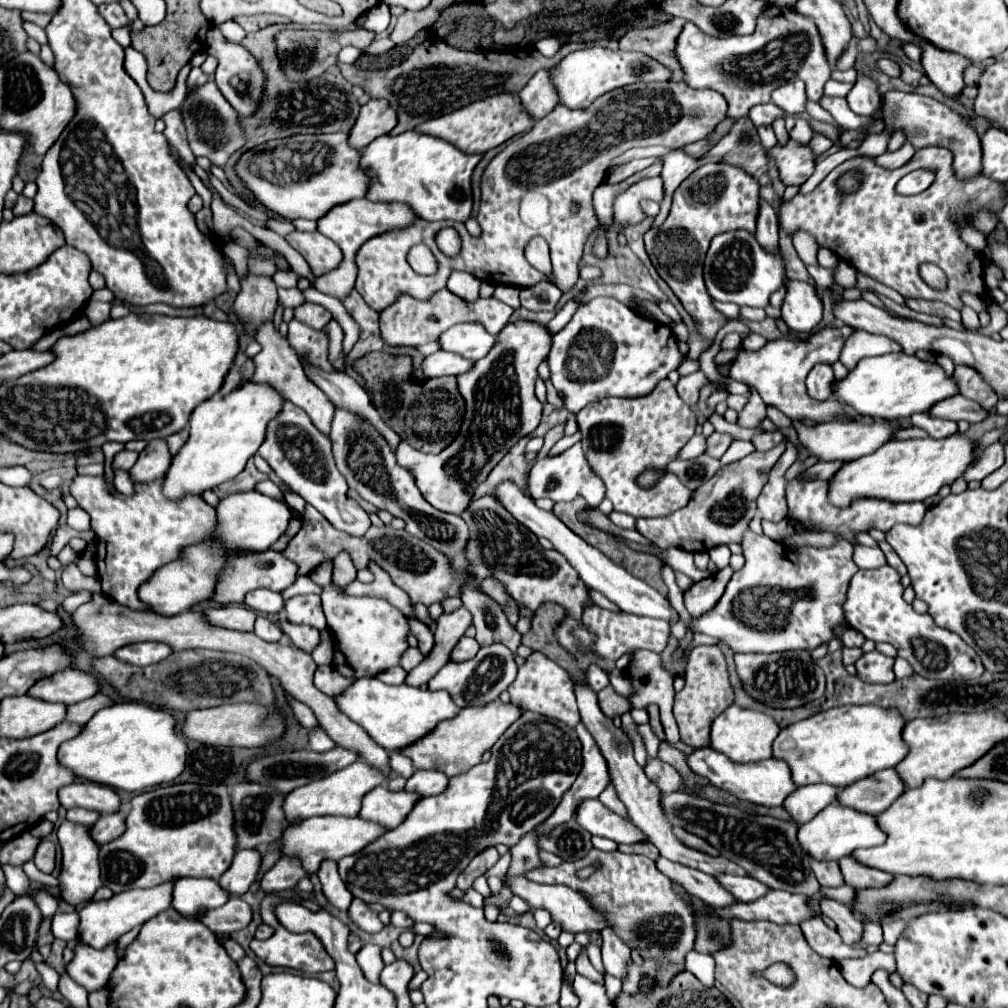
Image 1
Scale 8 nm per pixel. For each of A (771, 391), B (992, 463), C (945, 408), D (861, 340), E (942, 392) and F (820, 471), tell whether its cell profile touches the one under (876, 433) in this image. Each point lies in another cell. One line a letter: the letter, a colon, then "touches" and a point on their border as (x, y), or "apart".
A: touches (827, 422)
B: apart
C: apart
D: apart
E: touches (891, 419)
F: touches (834, 460)

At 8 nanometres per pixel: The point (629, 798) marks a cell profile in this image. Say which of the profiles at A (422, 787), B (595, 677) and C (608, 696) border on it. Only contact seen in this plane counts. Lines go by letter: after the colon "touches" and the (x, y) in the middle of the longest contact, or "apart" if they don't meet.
A: apart
B: touches (590, 685)
C: touches (600, 708)

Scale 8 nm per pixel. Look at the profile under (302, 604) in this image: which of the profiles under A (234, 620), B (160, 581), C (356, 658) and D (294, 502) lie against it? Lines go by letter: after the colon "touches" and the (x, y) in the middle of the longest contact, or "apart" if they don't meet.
A: apart
B: apart
C: touches (323, 612)
D: apart

